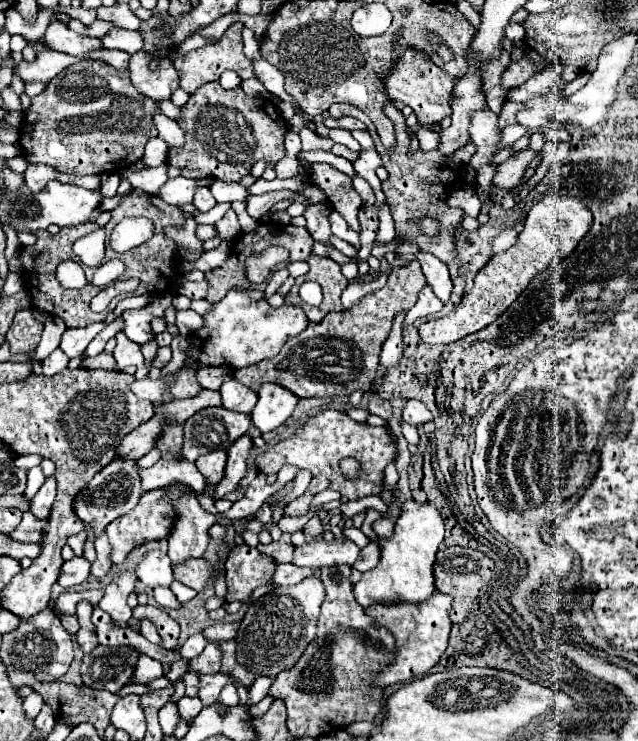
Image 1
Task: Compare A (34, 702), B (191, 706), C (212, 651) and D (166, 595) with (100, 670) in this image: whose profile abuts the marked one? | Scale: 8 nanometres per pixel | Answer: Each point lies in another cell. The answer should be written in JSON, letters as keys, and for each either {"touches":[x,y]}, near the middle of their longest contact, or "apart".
{"A":"apart","B":"apart","C":"apart","D":"apart"}

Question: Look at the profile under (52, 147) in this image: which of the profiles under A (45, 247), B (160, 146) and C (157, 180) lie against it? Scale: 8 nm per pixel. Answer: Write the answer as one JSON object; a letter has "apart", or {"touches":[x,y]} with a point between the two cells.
{"A":"apart","B":{"touches":[145,146]},"C":{"touches":[125,168]}}

